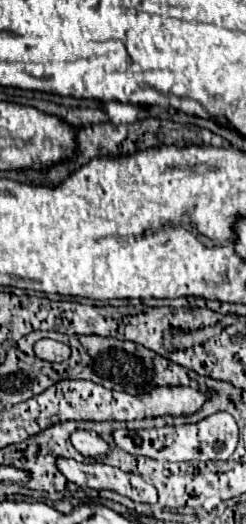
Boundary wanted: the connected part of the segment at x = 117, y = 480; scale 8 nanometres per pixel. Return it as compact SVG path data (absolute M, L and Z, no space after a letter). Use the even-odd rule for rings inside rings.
M55 458L57 470L73 484L87 488L107 488L135 502L157 502L157 490L153 484L145 482L139 474L123 472L119 468L107 466L103 462L75 462L71 458Z

